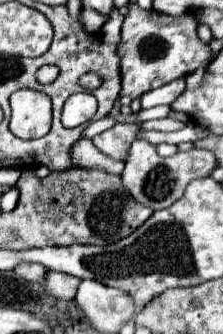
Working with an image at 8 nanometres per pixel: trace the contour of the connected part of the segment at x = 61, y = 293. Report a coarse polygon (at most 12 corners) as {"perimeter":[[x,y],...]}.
{"perimeter":[[48,271],[46,291],[56,299],[74,299],[78,277]]}

